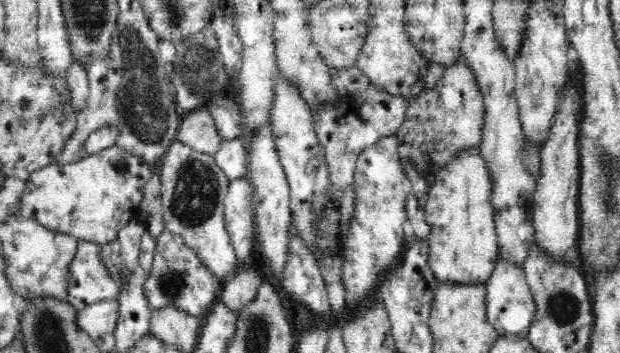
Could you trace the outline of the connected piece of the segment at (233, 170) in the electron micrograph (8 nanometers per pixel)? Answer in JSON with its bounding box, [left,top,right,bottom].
[214,137,248,182]

